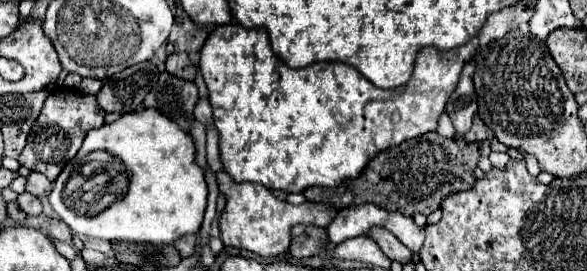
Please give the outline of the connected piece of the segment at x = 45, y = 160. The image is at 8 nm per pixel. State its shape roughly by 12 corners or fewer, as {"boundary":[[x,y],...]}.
{"boundary":[[50,92],[18,162],[54,182],[106,112]]}

